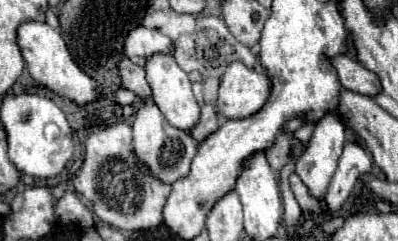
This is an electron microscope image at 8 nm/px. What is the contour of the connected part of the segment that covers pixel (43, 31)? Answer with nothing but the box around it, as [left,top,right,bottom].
[18,21,102,105]

